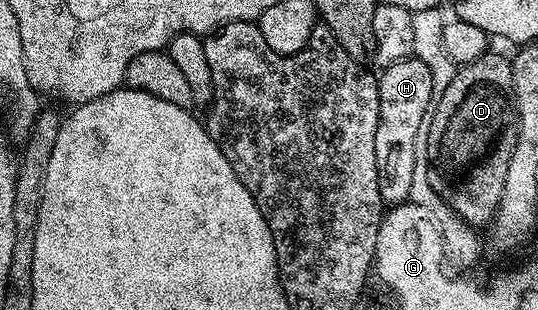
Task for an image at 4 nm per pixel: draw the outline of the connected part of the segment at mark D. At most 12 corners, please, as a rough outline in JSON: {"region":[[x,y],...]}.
{"region":[[505,55],[438,93],[430,182],[475,230],[501,202],[517,117]]}

